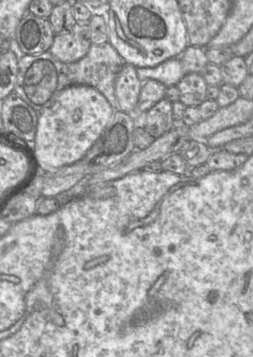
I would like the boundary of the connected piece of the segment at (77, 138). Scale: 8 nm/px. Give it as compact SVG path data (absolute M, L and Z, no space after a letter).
M72 85L63 89L54 103L38 115L32 147L42 172L54 172L83 159L105 131L114 112L106 97L92 86Z

